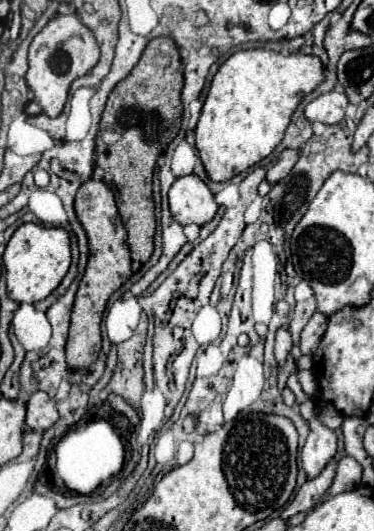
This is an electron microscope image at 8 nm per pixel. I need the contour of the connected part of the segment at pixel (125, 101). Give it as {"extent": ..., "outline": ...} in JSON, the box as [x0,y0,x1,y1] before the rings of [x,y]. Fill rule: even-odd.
{"extent":[95,37,183,263],"outline":[[[155,37],[145,47],[133,71],[115,85],[109,93],[101,129],[97,133],[95,161],[105,171],[103,181],[111,187],[119,215],[127,227],[127,243],[133,261],[147,263],[153,255],[155,235],[155,203],[153,203],[153,171],[157,157],[163,155],[167,145],[175,139],[181,127],[181,89],[183,89],[183,63],[179,49],[171,37]]]}

